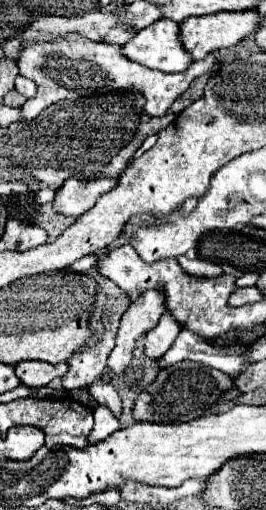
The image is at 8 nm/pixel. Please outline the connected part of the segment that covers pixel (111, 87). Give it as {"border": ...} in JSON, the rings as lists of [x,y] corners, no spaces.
{"border":[[[72,33],[64,39],[24,47],[16,63],[20,67],[20,75],[32,79],[38,85],[38,95],[34,99],[28,99],[20,107],[22,111],[20,121],[30,121],[38,117],[42,109],[46,109],[56,101],[80,99],[88,95],[104,95],[108,91],[120,91],[120,89],[132,89],[134,93],[140,93],[144,97],[144,113],[148,113],[148,117],[162,117],[166,115],[174,99],[178,99],[196,77],[204,73],[212,73],[214,69],[220,71],[226,59],[216,53],[208,53],[204,59],[194,61],[182,73],[162,73],[162,71],[152,71],[148,67],[140,67],[130,59],[124,59],[124,55],[120,55],[120,45],[92,43]]]}

